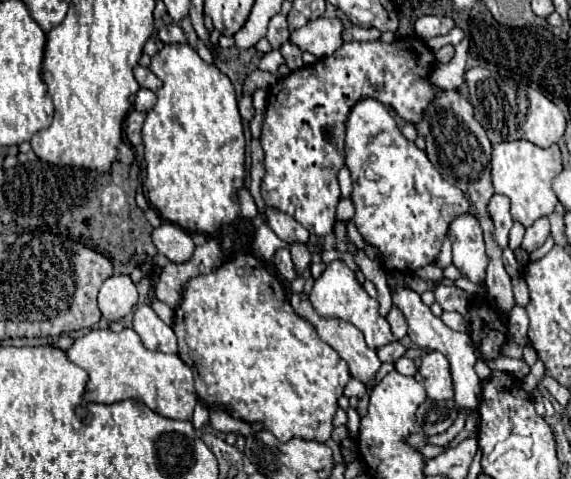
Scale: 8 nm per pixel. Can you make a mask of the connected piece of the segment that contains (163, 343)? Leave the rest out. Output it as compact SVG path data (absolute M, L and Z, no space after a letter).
M147 304L137 306L137 310L133 314L133 330L139 334L145 348L169 352L169 354L177 352L177 338L175 338L171 326L167 326L151 310L151 306L147 306Z

